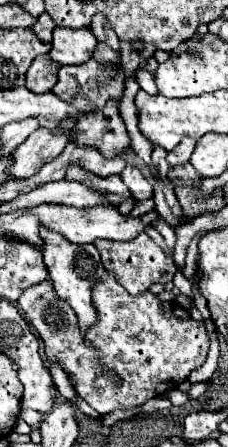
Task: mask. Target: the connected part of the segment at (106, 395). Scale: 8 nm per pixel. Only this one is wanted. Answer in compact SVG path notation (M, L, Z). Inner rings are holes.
M109 271L95 283L93 303L97 321L95 327L83 335L77 315L55 295L49 279L25 289L17 307L41 335L47 361L59 365L69 375L77 395L101 415L109 415L115 409L131 409L165 395L165 391L175 389L193 369L205 363L209 349L205 325L195 321L189 311L177 303L161 301L151 291L129 295ZM99 299L103 299L103 307L99 307ZM105 369L113 371L119 381L105 379Z

